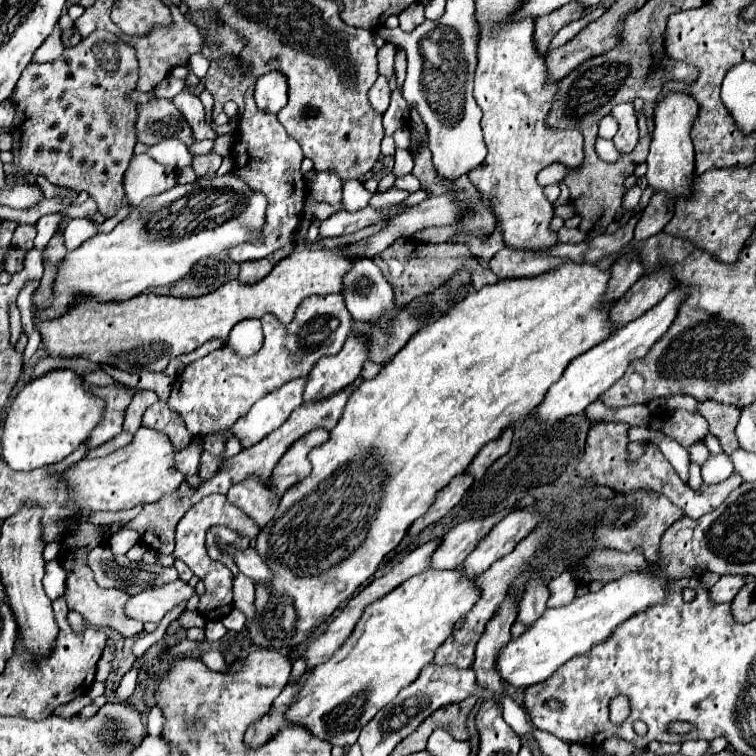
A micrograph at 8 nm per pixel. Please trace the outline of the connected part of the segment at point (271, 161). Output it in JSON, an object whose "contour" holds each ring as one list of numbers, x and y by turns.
{"contour":[[250,87,244,93,244,103,246,107,244,107,244,113,240,115,238,129,234,133,234,147,232,147,234,169,232,173,240,177,252,191,264,193,268,199,268,209,266,209,266,223,264,223,264,229,260,231,260,237,254,241,240,243,228,251,228,257,236,263,262,259,268,253,274,253,278,249,288,249,290,253,294,249,292,233,300,223,304,199,308,193,308,183,304,175,300,173,300,163,304,155,302,155,298,141,294,137,288,137,286,129,280,125,274,113,266,113,256,107]]}

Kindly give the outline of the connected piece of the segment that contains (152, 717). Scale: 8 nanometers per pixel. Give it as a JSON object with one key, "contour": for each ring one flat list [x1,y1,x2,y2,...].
{"contour":[[153,706,147,717,147,734,150,736,160,736,164,726,164,716,158,706]]}

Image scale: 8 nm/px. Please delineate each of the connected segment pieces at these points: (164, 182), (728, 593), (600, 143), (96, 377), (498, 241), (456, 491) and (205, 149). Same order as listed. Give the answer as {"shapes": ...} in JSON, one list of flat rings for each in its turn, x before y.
{"shapes":[[[134,155,124,175,126,199,132,207,140,205,142,199,164,193,176,185,176,173,150,159,148,155]],[[722,575,720,581,710,589,710,597,716,603,728,603,736,597,736,593,744,587,746,577,744,575]],[[600,137,596,139,596,155,600,159,604,159,604,161,616,161,616,159,620,159,620,153,616,151,614,143,608,141,608,139,600,139]],[[96,369,96,371,92,371,92,373,84,373,82,377,84,377,86,383,90,383,90,385,100,385,100,387,112,383,112,377,110,377,108,373,104,373,102,369]],[[496,227,496,231,488,237,488,239,476,239,476,237,456,237,454,241,458,241,458,243,466,243,470,249,472,249,472,253,474,253,474,257,476,259,480,259,480,261,490,261,500,249,504,249,506,245,504,245,504,241,502,241,502,233,500,233,500,229]],[[460,473,452,483,446,485,446,489,440,491,440,497,430,505,430,509,408,529,408,535,418,535,424,527,440,521,468,491,468,487,474,483,474,479,468,473]],[[201,140,194,141,194,143,188,147,189,152,192,155,206,155,212,151,213,140]]]}

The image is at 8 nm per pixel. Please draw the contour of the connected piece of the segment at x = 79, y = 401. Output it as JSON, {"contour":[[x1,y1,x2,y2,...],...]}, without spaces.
{"contour":[[68,369,30,381,10,403,2,429,2,459,14,471,32,471,68,457,100,421,102,403,82,389,82,377]]}

